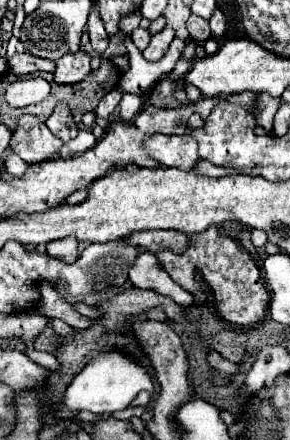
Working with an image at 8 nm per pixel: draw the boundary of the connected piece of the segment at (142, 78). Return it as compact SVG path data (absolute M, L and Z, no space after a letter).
M126 35L124 43L127 48L129 62L131 62L131 70L121 74L117 86L121 88L121 92L131 92L131 94L143 94L157 80L165 78L173 70L175 62L179 60L179 56L185 48L185 42L175 36L171 46L169 46L169 52L165 54L165 58L161 62L153 64L153 62L148 62L143 58L141 51L133 44L130 35Z

